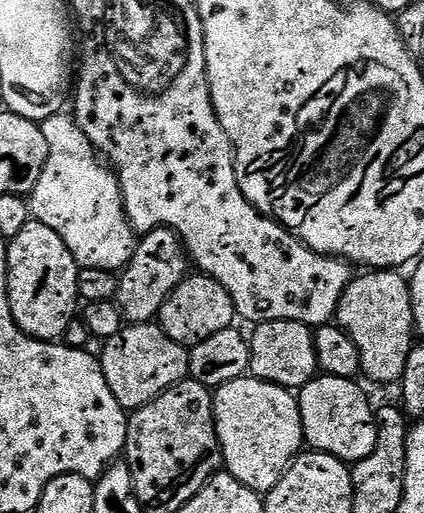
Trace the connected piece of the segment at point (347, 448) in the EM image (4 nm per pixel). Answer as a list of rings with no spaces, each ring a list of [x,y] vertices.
[[[316,375],[304,389],[298,390],[303,439],[314,452],[328,453],[342,461],[354,463],[375,450],[379,430],[375,426],[376,410],[371,409],[371,401],[363,394],[359,383],[349,377]]]

